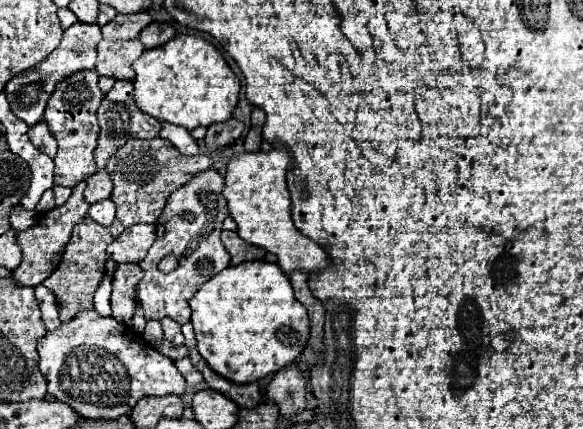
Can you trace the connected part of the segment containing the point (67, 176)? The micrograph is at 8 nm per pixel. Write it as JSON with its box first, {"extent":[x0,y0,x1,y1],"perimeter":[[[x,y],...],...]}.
{"extent":[43,70,103,188],"perimeter":[[[97,70],[77,72],[61,80],[53,96],[47,100],[43,122],[49,126],[59,146],[55,156],[55,174],[53,174],[55,186],[73,188],[77,182],[97,172],[97,166],[93,160],[93,150],[97,146],[97,136],[99,136],[99,124],[97,124],[95,112],[103,100],[103,92],[99,90],[97,82],[99,82]]]}

